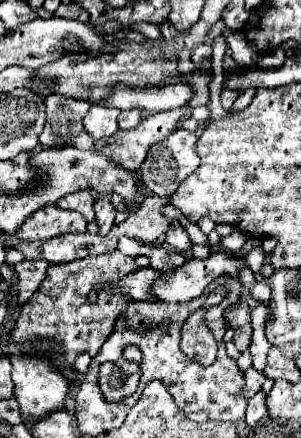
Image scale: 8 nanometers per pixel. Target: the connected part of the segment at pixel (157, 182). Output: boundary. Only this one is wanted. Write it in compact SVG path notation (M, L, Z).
M177 130L151 148L143 162L141 178L153 194L161 198L171 196L175 188L197 170L199 156L195 142L197 136L193 132Z

